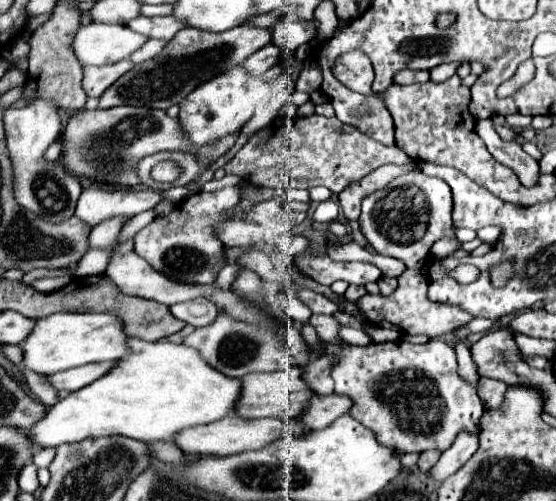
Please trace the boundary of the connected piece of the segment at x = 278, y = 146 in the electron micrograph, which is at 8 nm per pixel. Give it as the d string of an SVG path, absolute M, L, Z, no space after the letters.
M312 115L312 117L296 117L296 119L280 117L272 125L256 131L250 137L250 141L224 165L224 171L238 175L240 179L244 179L254 187L268 187L280 193L290 189L288 191L290 199L312 205L308 191L302 189L324 185L334 195L338 195L346 185L358 181L360 177L364 177L366 173L374 171L384 163L410 165L414 161L396 145L394 147L382 145L372 137L368 137L366 133L360 133L352 125L340 123L338 119Z

